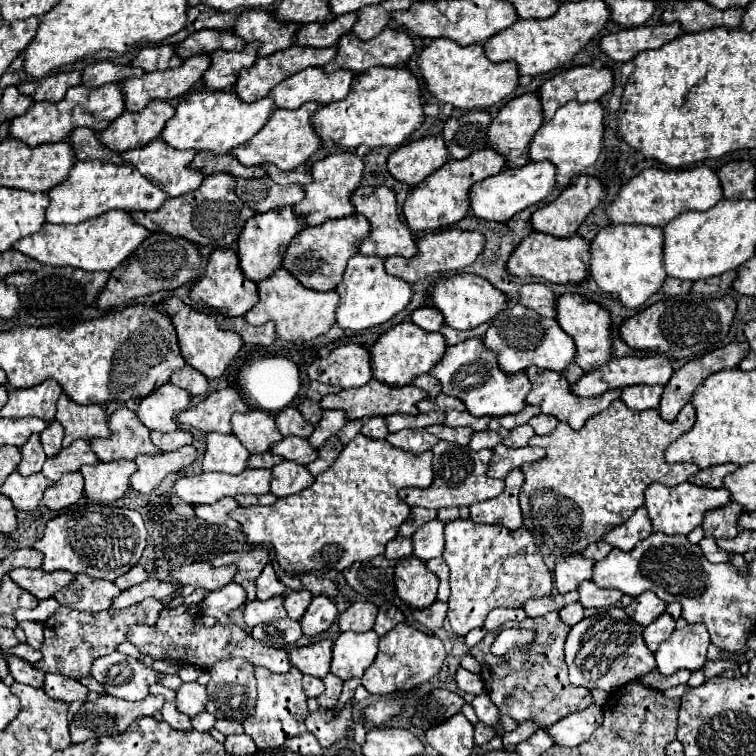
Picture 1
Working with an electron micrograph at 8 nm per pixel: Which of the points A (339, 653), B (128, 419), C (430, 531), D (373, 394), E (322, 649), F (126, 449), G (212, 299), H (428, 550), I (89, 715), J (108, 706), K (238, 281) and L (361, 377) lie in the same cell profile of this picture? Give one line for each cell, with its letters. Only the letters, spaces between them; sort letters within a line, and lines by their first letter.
A
B F
C H
D
E
G K
I J
L

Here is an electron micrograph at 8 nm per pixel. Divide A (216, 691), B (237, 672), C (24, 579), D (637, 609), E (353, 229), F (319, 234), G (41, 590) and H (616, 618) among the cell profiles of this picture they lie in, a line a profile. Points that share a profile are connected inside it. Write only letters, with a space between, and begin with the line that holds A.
A B
C G
D
E F
H

